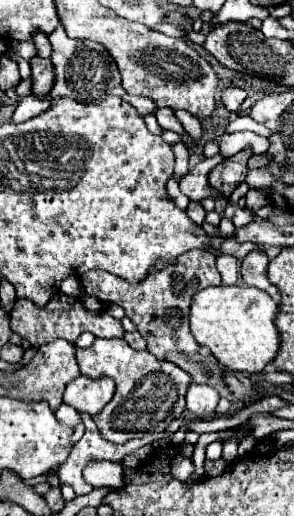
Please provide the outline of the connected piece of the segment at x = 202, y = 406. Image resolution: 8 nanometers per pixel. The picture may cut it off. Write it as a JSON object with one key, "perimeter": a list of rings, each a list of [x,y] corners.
{"perimeter":[[[190,383],[188,393],[186,393],[186,407],[192,413],[196,413],[196,417],[210,419],[210,417],[214,417],[214,409],[218,405],[218,399],[220,399],[220,395],[212,387]]]}

